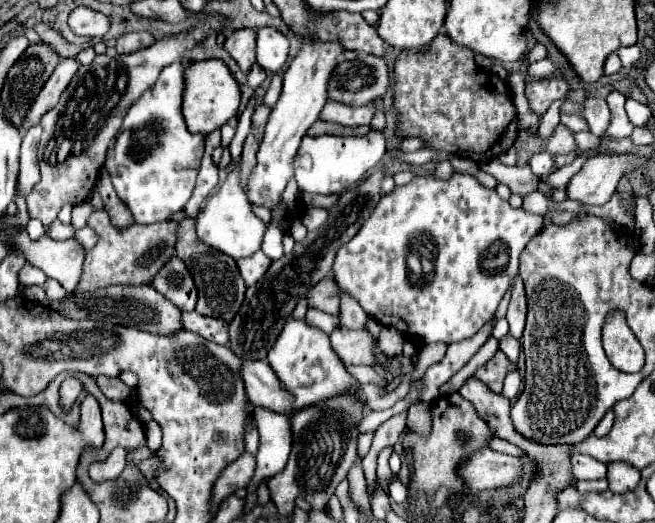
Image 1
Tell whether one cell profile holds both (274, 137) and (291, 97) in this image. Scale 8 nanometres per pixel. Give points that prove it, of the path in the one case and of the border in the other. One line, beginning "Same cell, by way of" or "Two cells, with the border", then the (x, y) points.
Same cell, by way of (284, 117)

